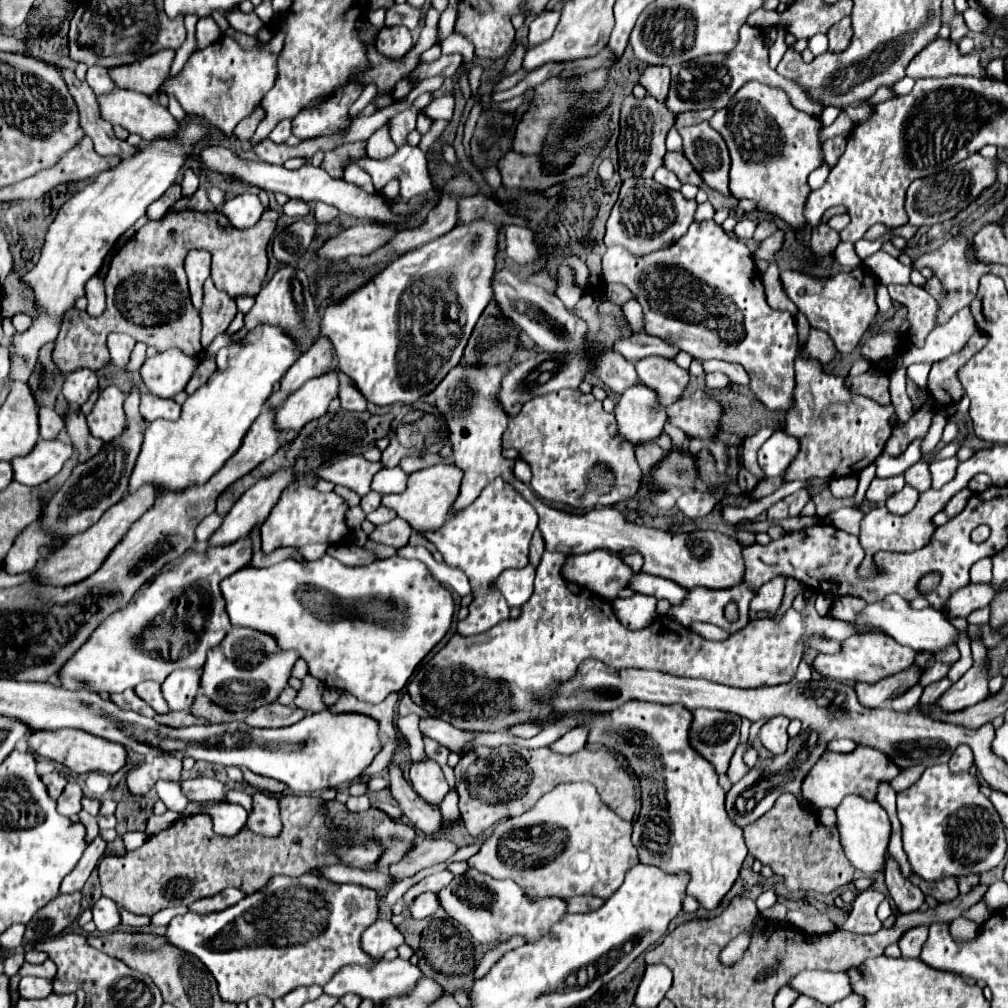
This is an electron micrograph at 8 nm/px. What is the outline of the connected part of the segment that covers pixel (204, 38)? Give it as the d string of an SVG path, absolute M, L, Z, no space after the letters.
M203 17L197 23L197 41L199 41L199 49L205 49L205 45L211 45L213 41L217 41L221 37L221 31L215 23L213 17Z

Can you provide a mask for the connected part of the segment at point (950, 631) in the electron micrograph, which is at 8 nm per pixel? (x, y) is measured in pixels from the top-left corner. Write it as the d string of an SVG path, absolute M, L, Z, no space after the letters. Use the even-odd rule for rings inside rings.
M887 595L883 601L871 603L863 609L861 617L855 621L859 627L871 627L871 631L881 631L889 637L893 637L897 643L913 647L915 651L943 651L949 645L957 645L959 631L945 619L945 615L933 607L925 607L921 611L911 609L909 601L905 601L901 595Z

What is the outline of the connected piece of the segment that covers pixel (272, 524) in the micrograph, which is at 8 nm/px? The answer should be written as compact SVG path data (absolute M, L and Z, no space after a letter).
M291 483L261 525L261 549L263 553L273 553L279 547L303 547L311 543L343 545L351 533L345 519L347 509L349 505L345 505L345 499L339 499L335 491L321 493L315 487Z

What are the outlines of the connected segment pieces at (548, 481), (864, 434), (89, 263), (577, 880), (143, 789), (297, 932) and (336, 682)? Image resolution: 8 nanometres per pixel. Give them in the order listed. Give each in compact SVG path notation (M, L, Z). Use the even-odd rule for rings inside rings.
M561 389L527 401L521 413L509 419L509 427L503 435L503 447L517 449L519 457L529 463L533 471L531 489L545 501L567 503L577 509L595 509L627 501L641 487L641 469L635 461L635 451L617 435L615 415L607 413L601 401L597 401L591 393L585 395L579 389Z
M795 359L795 407L785 415L785 431L799 437L801 451L789 465L785 479L807 477L843 477L857 475L871 465L883 451L893 429L893 405L883 409L869 397L857 395L845 387L845 377L831 375L817 359ZM865 427L865 429L855 429Z
M183 123L175 139L157 139L139 149L131 159L123 159L115 169L109 169L93 179L83 191L73 195L57 213L51 223L45 245L41 249L39 263L21 277L21 283L33 291L37 317L31 327L9 337L11 347L11 369L5 387L19 379L29 379L41 345L55 341L59 335L65 311L75 307L75 301L85 295L85 285L95 277L113 249L115 241L145 213L147 205L159 199L171 183L175 183L185 157L191 153L193 145L205 135L201 125Z
M561 783L557 785L549 795L571 795L571 797L579 797L579 799L571 799L567 803L561 803L561 801L551 801L551 799L543 799L539 801L539 811L535 815L535 811L527 811L519 817L511 817L507 821L503 821L501 825L497 825L493 829L493 833L487 837L487 841L481 845L481 849L467 859L469 867L481 871L481 873L487 873L491 875L493 879L515 879L521 887L525 887L529 891L529 895L533 897L563 897L563 899L569 899L569 897L575 897L575 895L595 895L595 897L601 897L601 899L609 899L617 889L619 885L623 883L623 877L625 873L635 867L639 863L639 857L637 857L637 849L635 845L631 843L631 823L621 819L619 815L615 815L597 795L595 787L591 783ZM521 827L527 827L525 831L529 833L529 827L541 827L545 829L547 833L557 833L561 835L561 853L555 855L553 859L547 859L545 863L539 863L535 867L519 867L515 863L509 863L509 861L503 861L501 859L501 853L499 849L503 847L503 841L509 839L509 837L519 837L519 831Z
M159 755L137 765L127 775L127 785L133 795L145 795L157 781L181 781L183 763L173 755Z
M305 873L297 879L289 879L287 875L277 875L273 877L265 887L261 887L259 891L251 893L251 895L245 895L239 903L235 903L233 907L225 909L225 911L217 911L217 913L207 913L207 915L197 915L197 913L185 913L185 915L177 915L175 919L171 919L171 923L167 925L167 931L165 931L165 939L169 945L197 957L215 977L219 989L221 989L221 997L225 1001L231 1001L231 1003L241 1003L241 1001L249 1001L251 997L257 997L257 995L269 995L271 999L279 999L283 995L287 995L289 991L293 991L295 987L301 987L301 985L325 985L329 983L329 979L345 965L349 963L361 963L363 967L373 967L373 961L377 963L377 959L373 959L371 955L365 955L365 951L361 951L361 935L365 933L365 929L369 925L373 925L379 917L379 899L377 899L377 891L369 889L369 887L363 887L363 885L351 885L351 883L333 883L329 879L325 879L321 873Z
M323 555L321 559L317 561L309 561L309 567L305 561L297 561L297 559L287 559L283 563L277 563L273 567L265 567L265 569L257 569L257 567L243 567L241 571L235 571L233 575L225 577L221 581L221 593L225 597L225 609L227 609L227 615L231 619L231 625L235 627L253 627L253 629L259 629L259 631L265 631L269 635L273 635L279 643L281 649L295 649L299 653L299 657L303 657L307 663L309 663L309 675L317 677L319 681L323 681L327 687L335 687L335 689L345 689L349 693L353 693L357 699L361 701L369 701L369 703L381 703L389 693L393 691L401 691L407 683L407 679L413 675L415 667L421 663L421 659L445 637L445 633L449 631L451 627L451 619L453 619L453 597L451 597L451 591L445 589L431 573L429 569L421 563L421 561L409 561L409 559L401 559L401 557L389 557L389 559L377 559L369 565L363 565L363 567L347 567L343 565L341 561L337 561L335 557L331 555ZM377 603L385 603L385 605L391 605L391 623L383 623L377 615ZM355 607L361 607L361 615L355 613Z

